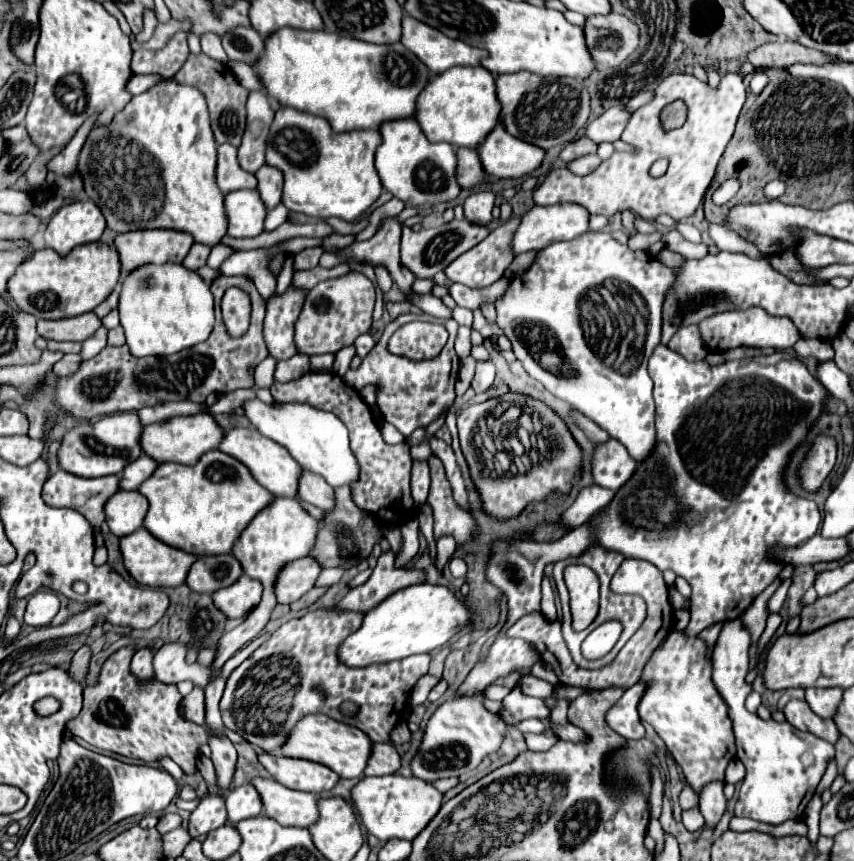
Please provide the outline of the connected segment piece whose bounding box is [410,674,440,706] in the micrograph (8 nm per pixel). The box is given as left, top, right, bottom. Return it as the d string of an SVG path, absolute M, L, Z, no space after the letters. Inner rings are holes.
M430 674L422 676L422 678L416 682L416 686L414 686L412 694L410 694L410 704L412 704L412 706L424 704L426 698L428 698L428 694L430 694L430 690L436 686L436 682L440 682L440 678L434 678L434 676L430 676Z

